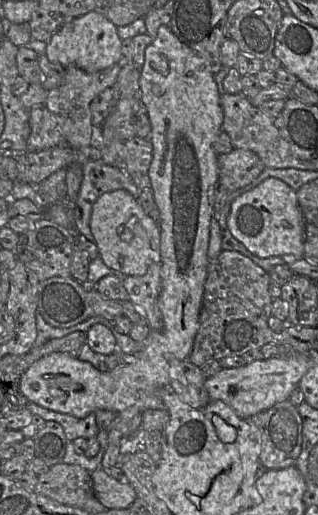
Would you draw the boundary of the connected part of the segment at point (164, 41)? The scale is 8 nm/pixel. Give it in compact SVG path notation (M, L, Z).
M169 25L158 28L157 36L145 50L145 62L140 71L139 97L151 123L149 140L153 145L149 176L156 206L160 212L162 289L159 308L163 327L161 330L151 330L143 349L134 354L135 356L123 355L123 363L109 372L101 372L90 363L61 352L42 357L24 372L20 380L20 390L29 402L76 418L85 418L98 410L120 413L129 408L137 408L143 413L147 409L165 409L162 399L158 396L158 390L170 383L170 360L188 359L199 329L199 315L210 263L210 224L215 189L219 181L215 142L223 130L221 95L206 60L182 43Z

